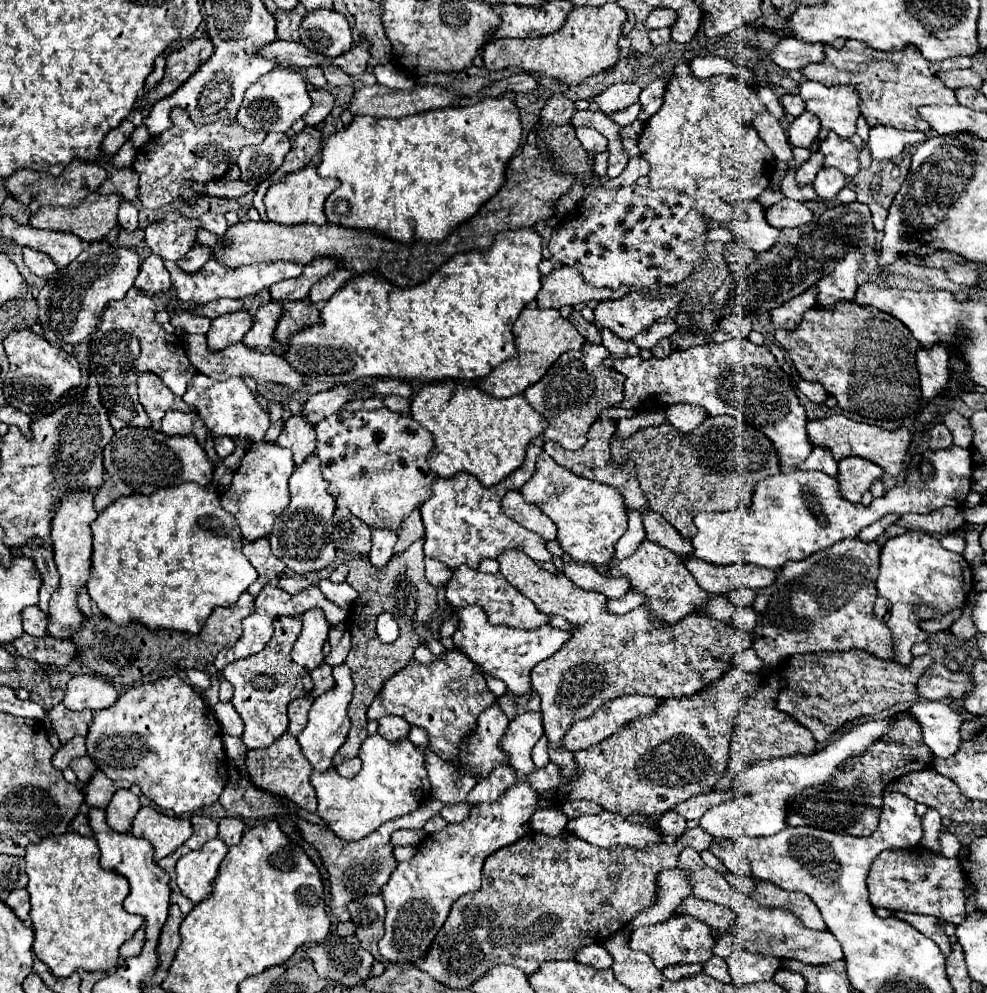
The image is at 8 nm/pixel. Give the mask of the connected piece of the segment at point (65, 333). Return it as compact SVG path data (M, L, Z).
M106 240L86 244L84 252L68 268L58 270L58 274L40 290L40 296L38 296L38 306L40 306L38 318L40 318L40 324L44 328L44 338L50 344L54 344L56 348L60 348L64 342L78 344L78 342L86 340L96 330L98 318L104 312L106 304L110 300L124 298L126 292L132 288L134 278L138 276L138 272L140 272L140 256L138 256L138 252L132 252L130 248L124 248L124 246L112 246Z

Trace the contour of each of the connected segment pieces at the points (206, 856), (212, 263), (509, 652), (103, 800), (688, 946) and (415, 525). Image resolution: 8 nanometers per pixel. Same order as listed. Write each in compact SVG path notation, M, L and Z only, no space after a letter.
M208 840L200 850L184 854L176 864L176 884L180 892L198 904L212 892L212 882L218 874L218 866L228 854L228 846L220 840Z
M208 260L204 268L200 268L194 274L188 274L180 270L174 262L166 262L166 268L172 276L172 286L176 290L176 298L182 302L182 310L170 318L170 324L174 328L180 328L188 334L206 334L210 328L206 328L206 318L194 312L194 306L204 306L210 300L218 298L246 298L254 296L264 288L270 288L276 282L288 280L288 278L298 278L304 270L304 266L294 264L294 262L270 262L270 264L252 264L252 266L240 266L240 268L231 268L226 264L220 264L216 260Z
M480 606L460 608L460 610L456 610L456 616L460 618L460 628L452 636L456 648L460 648L470 660L480 664L480 668L484 672L500 678L506 684L508 692L516 698L532 694L530 672L532 672L534 664L550 658L570 638L570 632L554 628L554 626L540 626L534 630L494 626L488 622L486 612Z
M96 772L94 778L90 780L92 784L84 786L84 796L86 796L86 804L94 806L94 808L106 808L118 788L116 782L112 782L108 776L104 776L104 772Z
M672 916L664 924L650 924L638 928L630 936L630 948L644 950L652 958L654 966L660 970L680 962L708 962L712 958L712 946L714 936L710 926L692 916Z
M414 510L402 524L402 530L398 534L398 542L394 546L394 554L398 556L400 552L404 552L404 548L408 548L412 542L424 538L424 526L420 520L420 510Z

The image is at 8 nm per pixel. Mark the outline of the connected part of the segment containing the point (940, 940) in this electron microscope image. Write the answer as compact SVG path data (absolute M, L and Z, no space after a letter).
M894 912L892 916L912 924L920 934L934 940L940 946L940 950L944 952L944 956L948 956L948 952L952 952L950 940L948 940L948 936L944 932L944 922L936 920L934 916L920 916L920 914L908 914L908 912Z

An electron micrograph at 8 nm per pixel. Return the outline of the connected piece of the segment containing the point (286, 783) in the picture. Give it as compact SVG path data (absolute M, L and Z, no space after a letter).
M302 696L300 700L294 700L292 704L288 704L288 716L290 716L288 730L272 746L268 746L264 750L248 750L246 752L246 770L248 770L250 782L256 788L272 792L280 798L288 798L290 802L294 802L298 808L302 808L306 812L316 812L318 802L316 802L314 786L310 784L310 774L314 768L308 764L306 756L300 752L298 734L304 730L312 702L314 702L312 696Z

